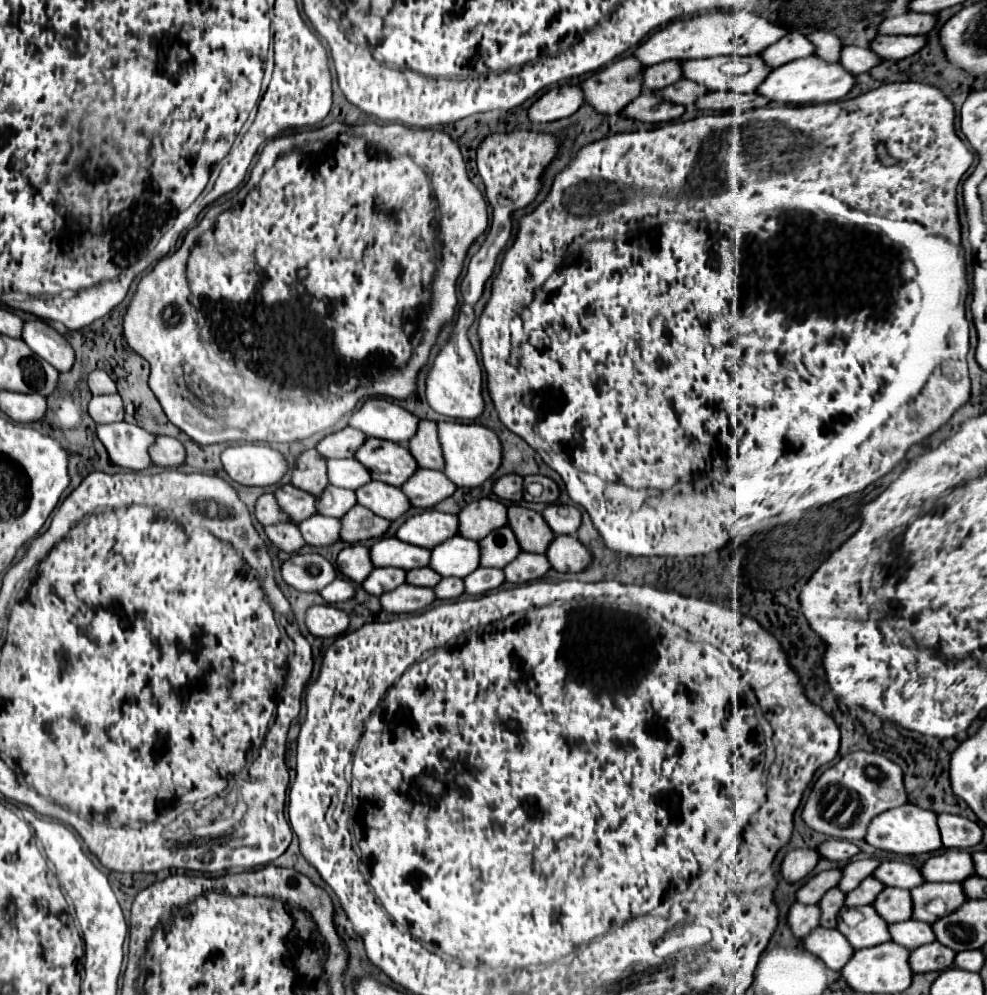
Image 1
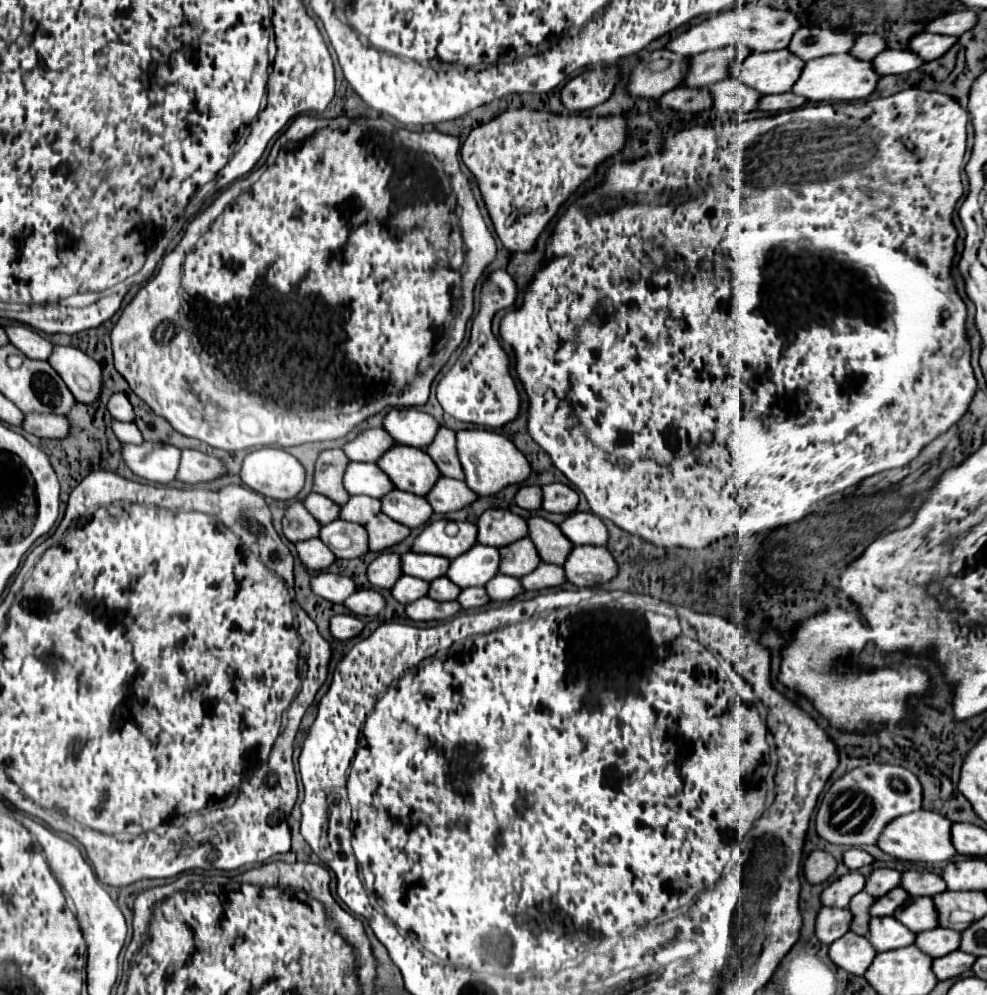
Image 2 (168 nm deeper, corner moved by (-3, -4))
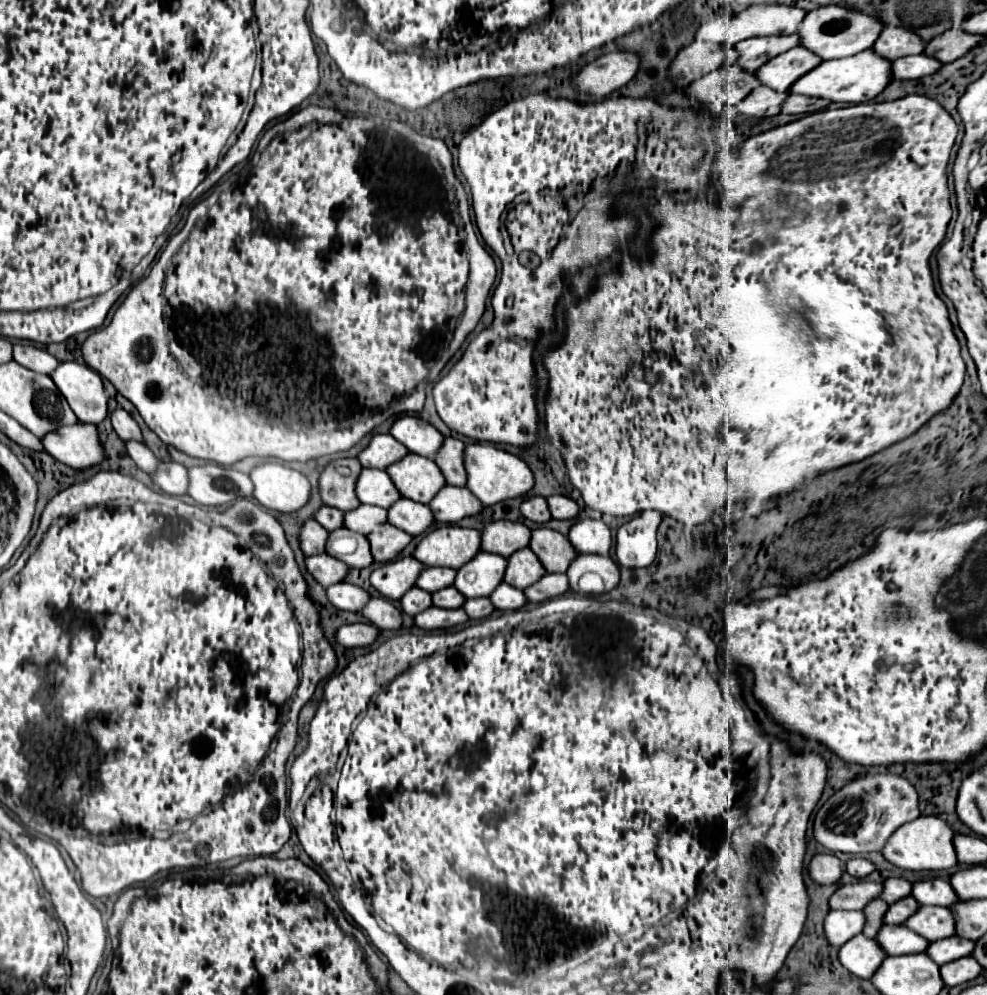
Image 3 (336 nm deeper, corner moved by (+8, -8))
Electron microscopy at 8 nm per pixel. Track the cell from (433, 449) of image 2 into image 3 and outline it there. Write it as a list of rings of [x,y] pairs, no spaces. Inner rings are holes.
[[[446,437],[442,449],[436,453],[434,461],[438,463],[440,471],[444,471],[448,485],[466,485],[466,469],[464,469],[464,441],[456,437]]]

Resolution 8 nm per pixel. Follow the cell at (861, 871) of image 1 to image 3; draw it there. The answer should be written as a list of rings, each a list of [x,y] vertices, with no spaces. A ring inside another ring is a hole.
[[[902,877],[886,879],[886,881],[884,881],[884,887],[886,887],[886,891],[882,891],[880,897],[882,897],[888,905],[892,905],[894,901],[900,901],[900,899],[904,899],[904,897],[908,897],[910,891],[912,891],[912,883],[906,881],[906,879],[902,879]]]

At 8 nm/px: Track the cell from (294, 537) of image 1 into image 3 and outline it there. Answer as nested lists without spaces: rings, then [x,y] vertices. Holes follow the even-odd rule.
[[[314,555],[314,557],[308,557],[306,559],[306,567],[308,571],[314,575],[314,579],[322,585],[322,587],[330,587],[330,585],[336,585],[336,583],[342,583],[350,571],[350,567],[332,557],[332,555]]]

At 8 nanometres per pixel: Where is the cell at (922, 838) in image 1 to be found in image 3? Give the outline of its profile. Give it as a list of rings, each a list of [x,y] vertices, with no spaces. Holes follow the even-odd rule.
[[[920,817],[914,823],[906,823],[906,827],[898,827],[898,831],[894,831],[894,835],[890,837],[890,843],[886,843],[882,853],[892,865],[896,865],[900,869],[940,871],[940,869],[950,869],[950,867],[958,865],[952,839],[954,839],[954,831],[948,827],[946,821],[942,821],[938,817]]]

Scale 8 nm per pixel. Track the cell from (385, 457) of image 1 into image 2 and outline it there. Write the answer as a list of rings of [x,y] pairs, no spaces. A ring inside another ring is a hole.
[[[393,445],[383,457],[377,459],[377,465],[391,479],[393,487],[415,495],[429,493],[433,483],[441,477],[437,465],[429,459],[429,455],[425,455],[423,449],[407,445]]]

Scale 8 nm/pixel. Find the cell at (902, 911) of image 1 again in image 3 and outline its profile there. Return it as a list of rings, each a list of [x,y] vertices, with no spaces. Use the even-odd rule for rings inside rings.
[[[922,907],[906,921],[906,927],[930,941],[956,935],[956,919],[950,907]]]

